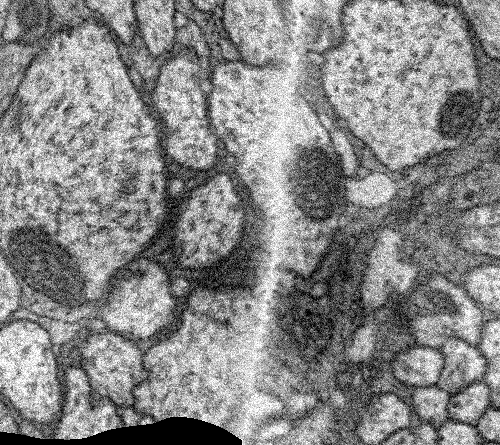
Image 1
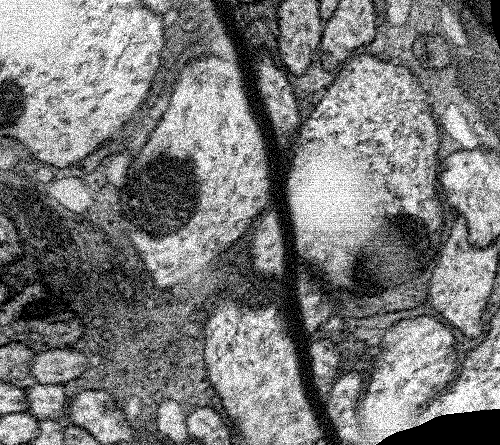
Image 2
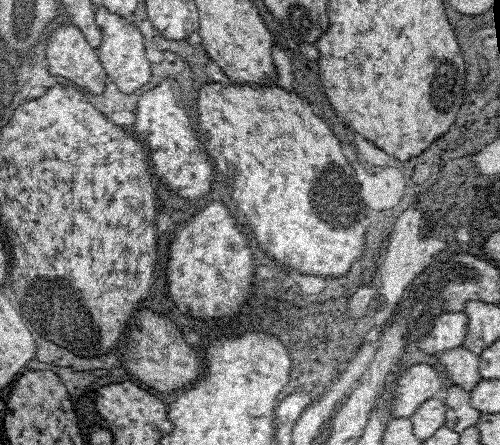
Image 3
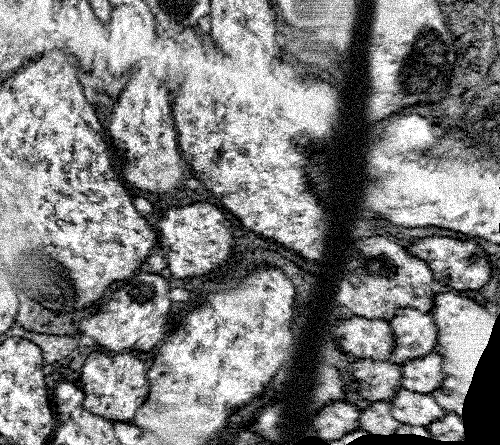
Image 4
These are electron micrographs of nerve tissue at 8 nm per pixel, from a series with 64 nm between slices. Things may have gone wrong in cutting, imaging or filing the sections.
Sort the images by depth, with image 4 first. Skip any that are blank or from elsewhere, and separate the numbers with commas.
4, 2, 1, 3

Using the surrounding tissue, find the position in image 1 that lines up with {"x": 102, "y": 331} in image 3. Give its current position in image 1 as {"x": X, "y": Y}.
{"x": 93, "y": 284}

